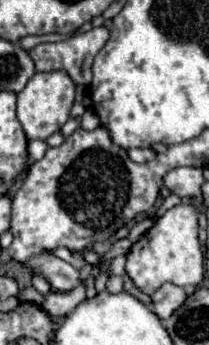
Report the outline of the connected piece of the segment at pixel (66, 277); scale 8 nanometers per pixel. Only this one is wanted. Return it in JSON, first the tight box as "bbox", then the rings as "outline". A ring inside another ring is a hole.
{"bbox":[26,255,82,291],"outline":[[[36,255],[26,263],[32,271],[44,275],[54,291],[72,291],[74,287],[78,287],[82,283],[80,279],[80,271],[76,267],[72,267],[70,263],[58,259],[56,255]]]}

